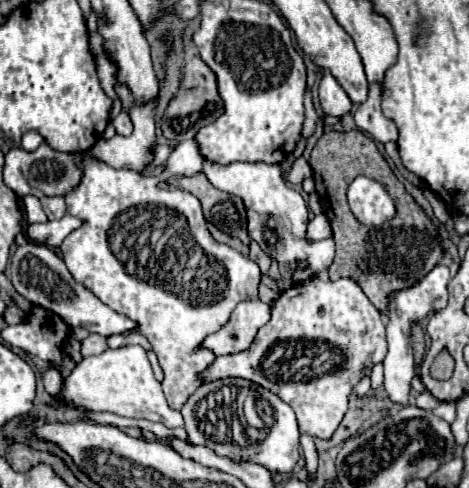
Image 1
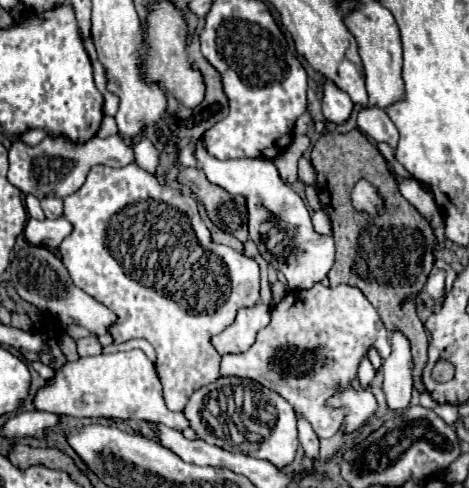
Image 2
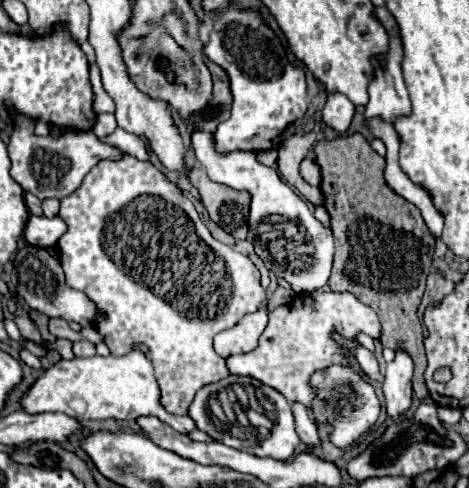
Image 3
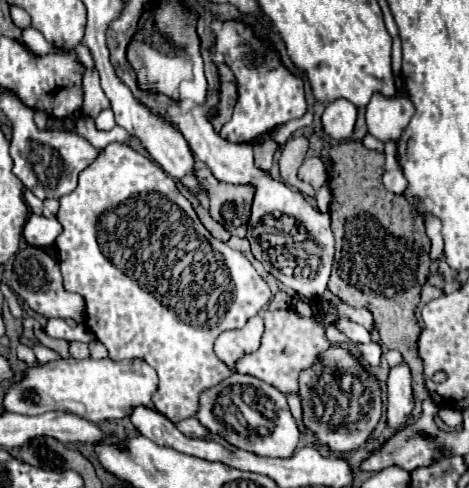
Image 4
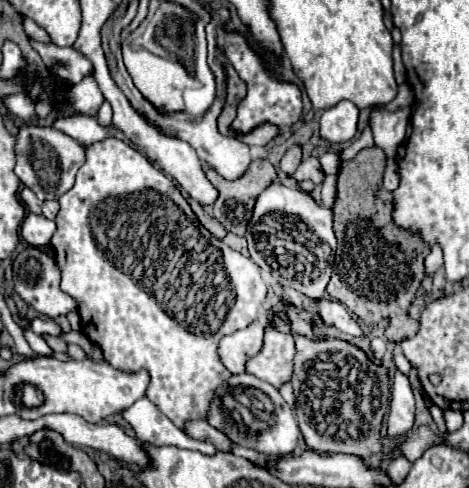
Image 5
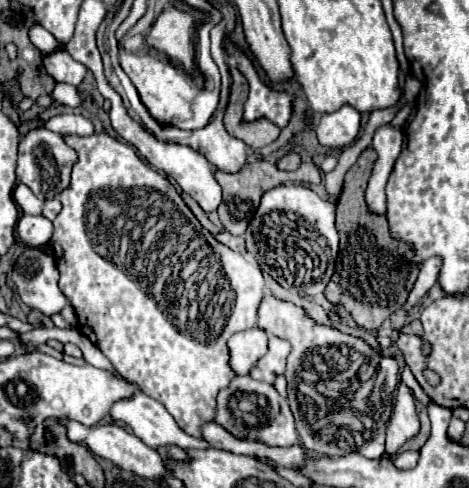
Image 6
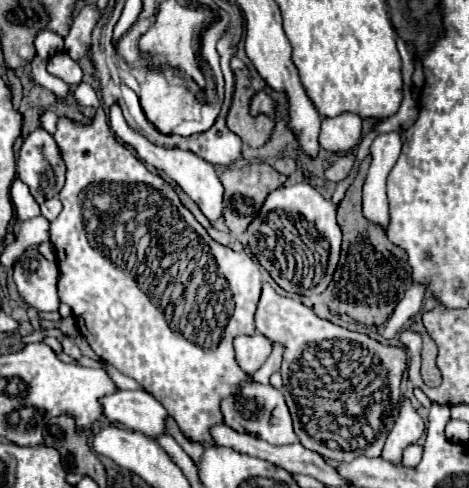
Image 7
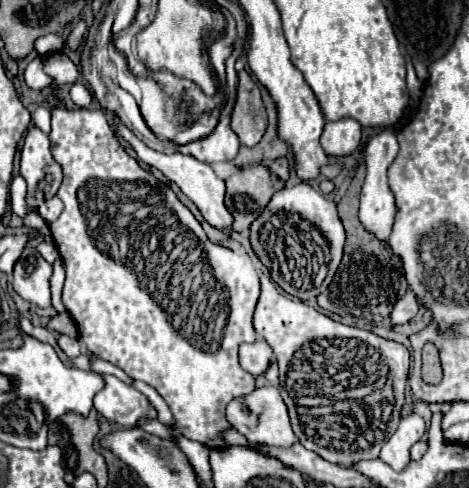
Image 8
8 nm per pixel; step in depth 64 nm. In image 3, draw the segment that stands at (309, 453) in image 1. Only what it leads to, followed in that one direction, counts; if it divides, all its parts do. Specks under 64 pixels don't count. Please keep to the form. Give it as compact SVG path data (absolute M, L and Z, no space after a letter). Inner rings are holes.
M292 402L292 414L294 414L294 418L296 418L296 432L298 432L300 440L306 442L310 448L316 446L316 444L320 442L318 428L316 428L316 424L310 420L308 410L304 408L304 404Z

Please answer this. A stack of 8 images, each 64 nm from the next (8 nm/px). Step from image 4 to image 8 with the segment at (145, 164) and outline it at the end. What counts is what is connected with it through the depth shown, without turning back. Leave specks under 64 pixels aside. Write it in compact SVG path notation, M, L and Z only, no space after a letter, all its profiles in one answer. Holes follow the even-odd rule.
M58 104L52 108L52 130L48 138L50 152L64 172L64 180L58 190L58 198L64 202L64 212L50 224L50 230L66 264L62 304L76 322L81 352L88 351L96 358L108 360L120 366L128 376L156 388L174 416L174 426L170 426L168 432L176 440L184 436L188 440L202 442L210 450L226 448L228 444L224 444L224 436L220 436L220 432L232 426L224 416L224 408L234 398L246 396L254 390L254 378L242 370L238 360L240 344L256 342L252 314L258 302L260 282L252 260L246 254L212 244L200 222L176 198L176 194L144 170L136 158L126 154L104 112L86 108L70 110ZM118 216L122 216L122 220L118 220ZM136 236L150 238L142 240ZM222 306L228 310L226 316L222 316ZM216 320L228 322L214 354Z

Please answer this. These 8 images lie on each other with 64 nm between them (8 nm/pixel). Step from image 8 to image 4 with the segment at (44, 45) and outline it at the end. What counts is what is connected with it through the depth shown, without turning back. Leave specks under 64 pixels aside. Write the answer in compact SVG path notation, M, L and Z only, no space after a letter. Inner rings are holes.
M12 6L12 8L10 8L10 12L12 12L12 20L14 20L14 24L16 24L16 26L20 26L20 28L30 28L30 26L32 26L30 16L28 16L22 8Z

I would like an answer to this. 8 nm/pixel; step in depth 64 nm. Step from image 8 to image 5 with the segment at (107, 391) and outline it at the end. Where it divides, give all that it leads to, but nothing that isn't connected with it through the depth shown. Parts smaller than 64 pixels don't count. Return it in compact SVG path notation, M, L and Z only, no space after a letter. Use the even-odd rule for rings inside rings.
M146 396L136 400L132 406L124 408L120 412L122 418L134 428L136 438L144 444L150 446L178 446L178 448L188 448L188 450L198 450L202 454L214 454L216 448L210 442L204 440L194 440L190 438L184 430L180 430L168 416L156 408Z

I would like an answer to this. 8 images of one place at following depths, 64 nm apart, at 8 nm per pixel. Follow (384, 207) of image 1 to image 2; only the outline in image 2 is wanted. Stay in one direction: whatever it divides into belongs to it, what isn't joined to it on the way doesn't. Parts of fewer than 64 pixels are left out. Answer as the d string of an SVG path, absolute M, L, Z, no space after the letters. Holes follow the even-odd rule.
M360 180L354 186L352 204L354 204L356 210L364 210L364 212L370 212L370 214L382 210L382 200L380 200L378 192L366 180Z

